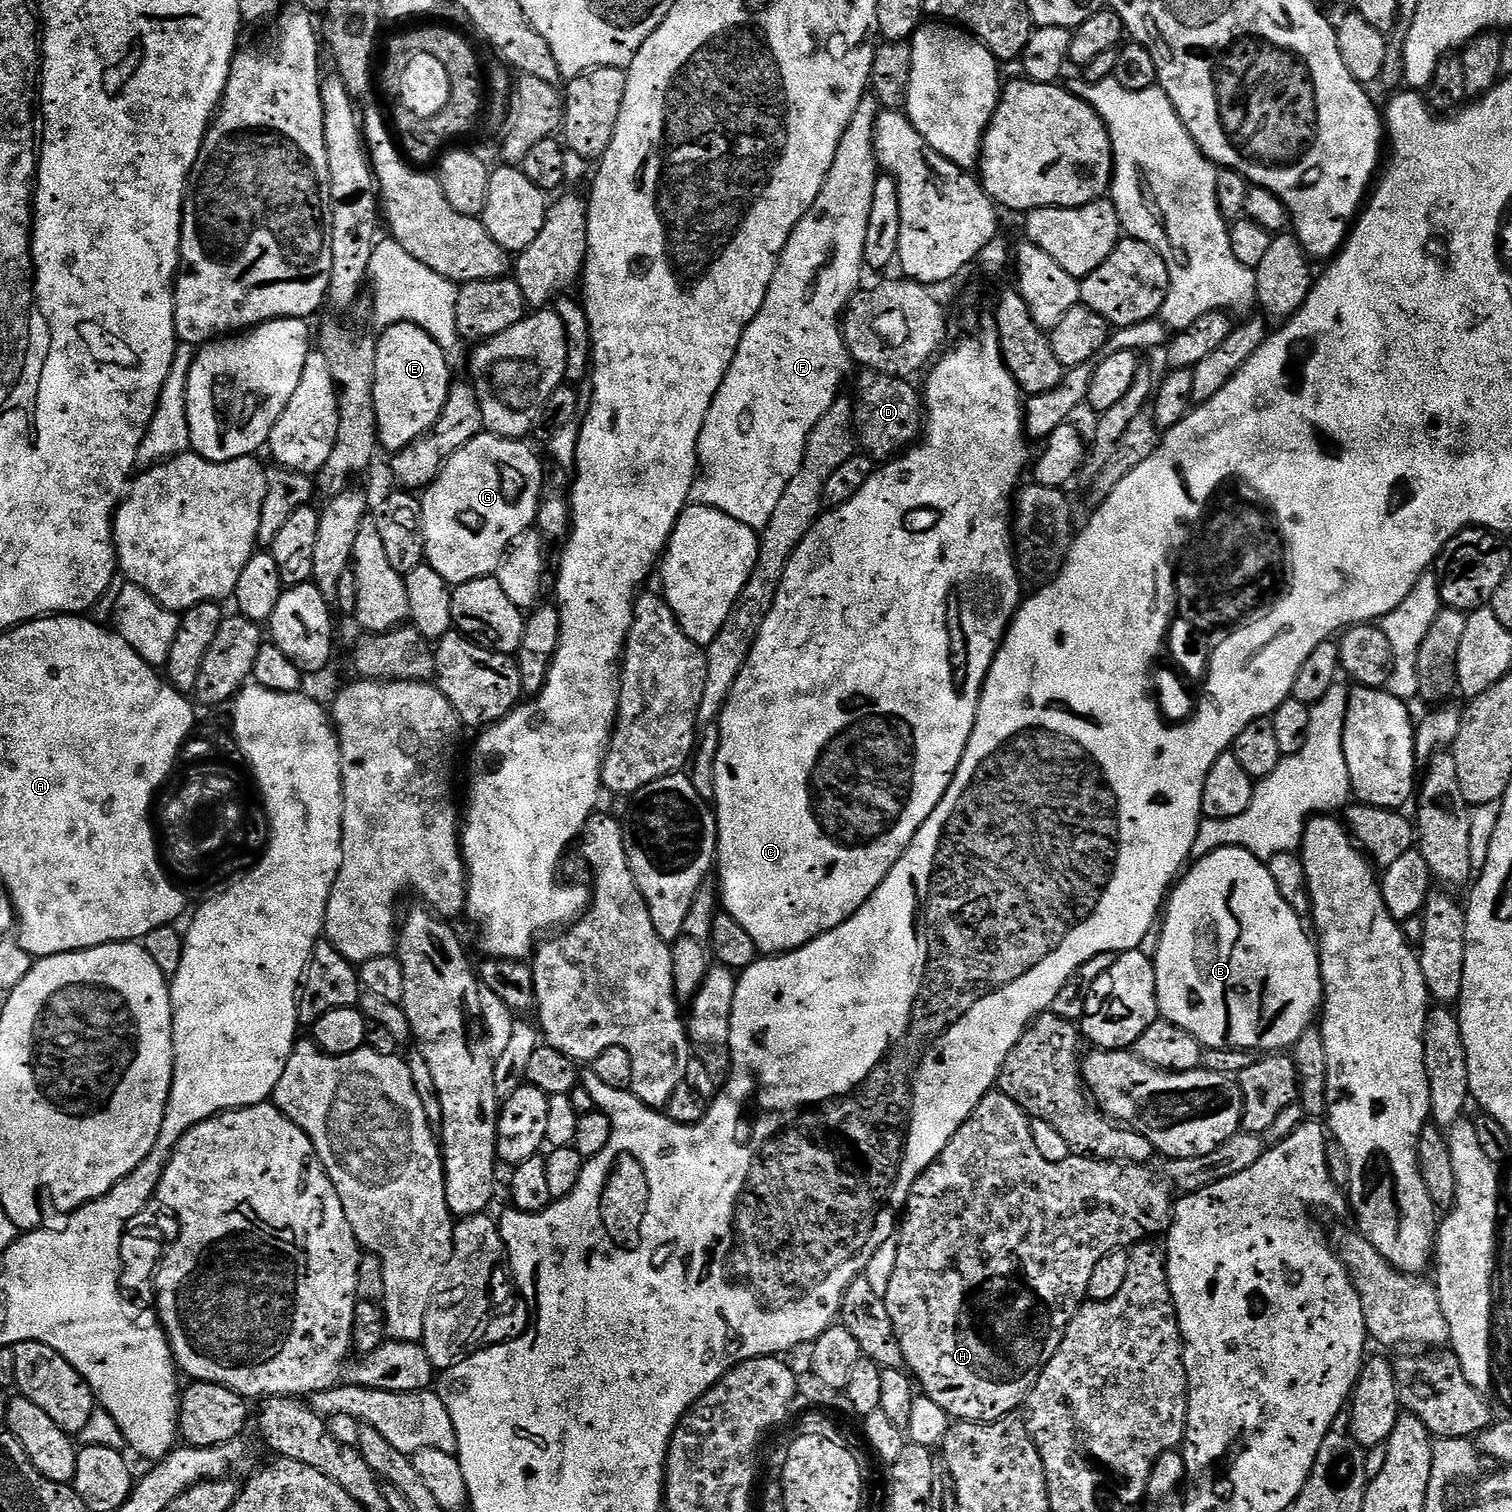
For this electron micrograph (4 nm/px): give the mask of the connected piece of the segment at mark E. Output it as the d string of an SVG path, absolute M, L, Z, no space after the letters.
M396 324L380 332L380 341L374 344L374 410L376 435L381 449L389 448L395 454L410 446L424 432L434 427L448 401L450 379L446 352L436 340L418 325Z

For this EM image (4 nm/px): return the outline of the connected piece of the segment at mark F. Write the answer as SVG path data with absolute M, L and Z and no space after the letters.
M865 95L838 142L819 194L808 213L796 223L779 254L764 301L740 336L726 378L722 378L722 386L718 386L718 394L710 402L696 442L698 475L692 481L691 499L722 510L722 514L730 514L730 518L757 530L763 530L770 522L770 514L774 514L782 494L786 494L790 478L798 474L808 435L838 399L836 390L848 372L850 357L844 345L842 317L861 287L860 271L866 268L866 226L878 175L877 115L875 95Z

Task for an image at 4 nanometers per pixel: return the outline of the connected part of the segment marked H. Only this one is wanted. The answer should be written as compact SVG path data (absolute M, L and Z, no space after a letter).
M993 1090L984 1096L970 1118L962 1122L954 1138L950 1138L946 1150L942 1150L936 1163L929 1166L914 1182L898 1224L896 1269L894 1274L890 1274L890 1286L882 1299L890 1316L892 1333L902 1350L903 1367L918 1385L919 1391L957 1421L971 1420L973 1424L989 1424L992 1420L1013 1415L1019 1409L1016 1407L1025 1403L1028 1393L1038 1382L1040 1372L1050 1362L1050 1358L1054 1358L1058 1346L1062 1346L1068 1324L1079 1312L1080 1305L1085 1303L1094 1266L1098 1266L1106 1254L1128 1250L1147 1241L1148 1232L1156 1232L1160 1227L1161 1231L1169 1223L1174 1207L1173 1189L1163 1179L1156 1180L1150 1169L1142 1164L1125 1166L1075 1154L1069 1155L1062 1162L1046 1162L1046 1158L1042 1158L1034 1146L1032 1120L1028 1113L1023 1112L1002 1091Z

